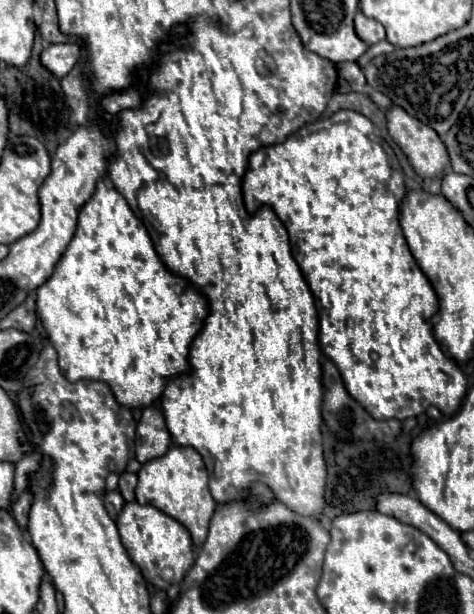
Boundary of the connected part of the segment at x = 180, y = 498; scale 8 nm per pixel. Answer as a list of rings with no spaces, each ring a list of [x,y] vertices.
[[[172,445],[168,453],[156,457],[142,465],[138,471],[138,487],[136,487],[136,501],[140,505],[154,505],[156,509],[164,511],[166,515],[174,517],[182,525],[186,525],[194,537],[194,545],[200,547],[208,533],[210,517],[216,509],[216,501],[208,491],[208,473],[200,453],[192,447]]]

